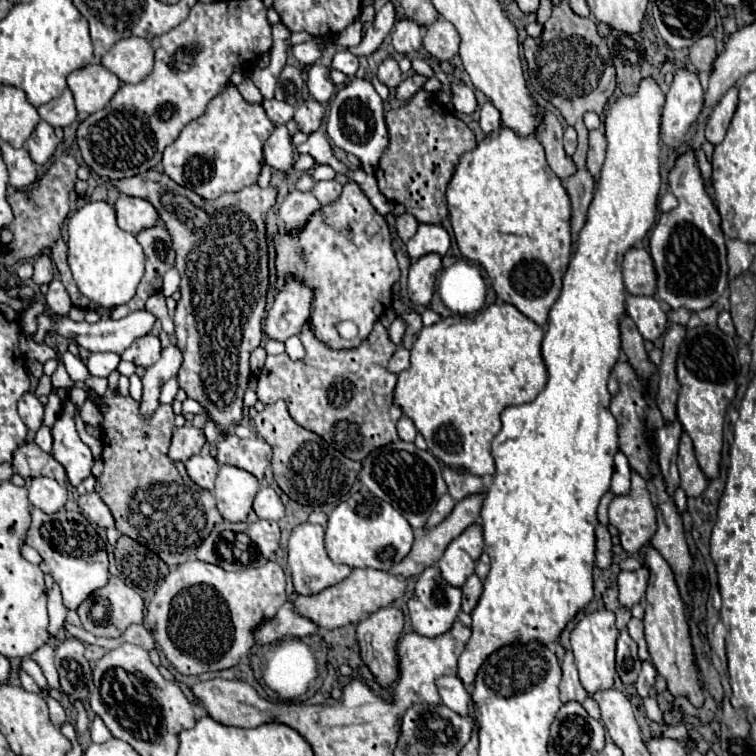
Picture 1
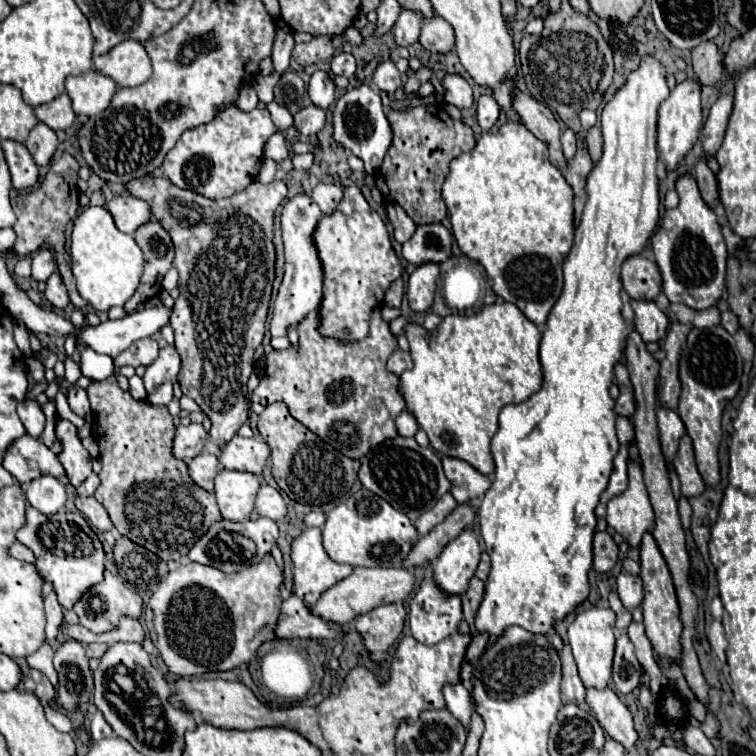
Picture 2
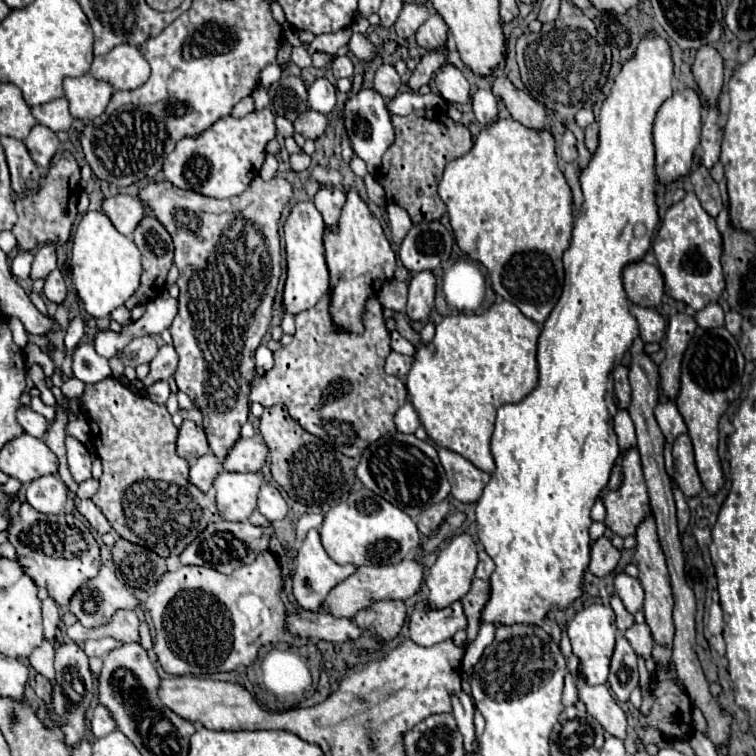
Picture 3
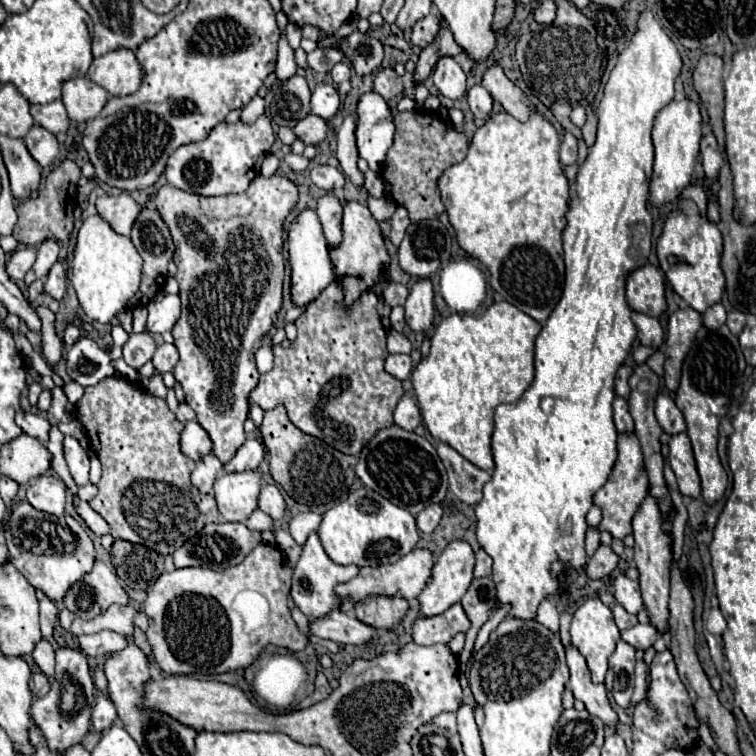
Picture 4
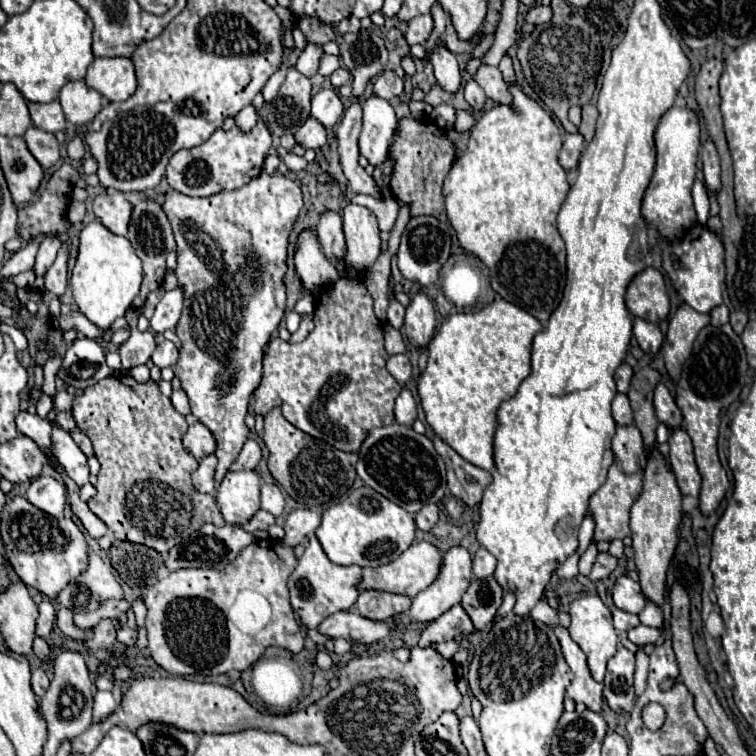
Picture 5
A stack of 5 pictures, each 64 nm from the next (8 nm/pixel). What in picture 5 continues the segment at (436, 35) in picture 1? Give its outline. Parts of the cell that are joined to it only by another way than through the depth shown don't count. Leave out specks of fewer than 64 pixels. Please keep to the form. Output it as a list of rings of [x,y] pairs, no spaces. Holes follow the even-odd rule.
[[[422,14],[422,16],[416,16],[414,20],[408,22],[404,38],[408,44],[424,44],[428,40],[430,32],[432,32],[432,16]]]

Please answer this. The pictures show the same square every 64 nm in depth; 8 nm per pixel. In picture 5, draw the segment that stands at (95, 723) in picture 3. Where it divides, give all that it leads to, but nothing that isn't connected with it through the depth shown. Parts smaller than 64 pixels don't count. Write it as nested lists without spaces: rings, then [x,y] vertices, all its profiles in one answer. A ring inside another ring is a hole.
[[[96,690],[96,694],[94,694],[94,722],[100,722],[106,716],[110,716],[114,712],[114,708],[116,708],[114,694]]]

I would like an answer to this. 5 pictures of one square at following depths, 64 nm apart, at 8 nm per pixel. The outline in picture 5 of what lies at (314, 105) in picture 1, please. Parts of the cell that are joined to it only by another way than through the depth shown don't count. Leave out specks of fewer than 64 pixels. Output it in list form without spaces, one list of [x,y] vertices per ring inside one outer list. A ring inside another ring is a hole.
[[[308,118],[308,120],[300,126],[300,130],[294,134],[294,138],[296,138],[296,142],[298,142],[300,146],[304,146],[306,150],[308,150],[308,148],[318,150],[318,148],[322,148],[322,146],[326,144],[326,128],[324,128],[322,124],[318,124],[318,120]]]

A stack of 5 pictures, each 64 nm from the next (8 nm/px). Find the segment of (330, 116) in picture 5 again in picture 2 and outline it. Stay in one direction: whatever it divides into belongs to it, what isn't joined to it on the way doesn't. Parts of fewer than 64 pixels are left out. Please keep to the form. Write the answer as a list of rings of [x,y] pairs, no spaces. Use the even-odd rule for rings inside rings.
[[[314,72],[314,76],[310,78],[310,84],[308,84],[308,96],[310,96],[312,104],[322,110],[326,110],[334,104],[336,86],[326,72]]]

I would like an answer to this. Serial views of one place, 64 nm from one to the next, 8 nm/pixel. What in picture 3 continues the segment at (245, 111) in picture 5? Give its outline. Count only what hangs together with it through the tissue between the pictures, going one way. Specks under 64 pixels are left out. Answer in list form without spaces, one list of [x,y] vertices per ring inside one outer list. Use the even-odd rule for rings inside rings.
[[[258,86],[254,90],[252,98],[254,98],[254,110],[262,110],[262,108],[266,108],[270,104],[270,96],[268,96],[268,92],[262,86]]]

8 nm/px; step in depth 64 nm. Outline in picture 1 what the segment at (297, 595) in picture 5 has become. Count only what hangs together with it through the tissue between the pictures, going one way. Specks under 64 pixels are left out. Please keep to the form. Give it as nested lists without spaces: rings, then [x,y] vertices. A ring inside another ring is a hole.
[[[300,524],[292,530],[290,542],[288,542],[288,564],[292,570],[292,580],[294,580],[294,590],[296,594],[302,596],[314,596],[318,592],[322,592],[328,586],[338,584],[340,580],[344,580],[352,568],[346,564],[334,564],[324,548],[324,528],[318,524]]]

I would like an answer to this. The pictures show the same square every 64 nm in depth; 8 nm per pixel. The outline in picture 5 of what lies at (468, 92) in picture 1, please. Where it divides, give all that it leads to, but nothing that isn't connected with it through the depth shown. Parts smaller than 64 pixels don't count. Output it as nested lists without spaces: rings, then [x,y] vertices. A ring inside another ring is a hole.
[[[438,44],[430,54],[430,62],[434,66],[434,76],[440,82],[440,86],[446,92],[456,92],[460,88],[460,82],[462,82],[456,56],[446,46]]]

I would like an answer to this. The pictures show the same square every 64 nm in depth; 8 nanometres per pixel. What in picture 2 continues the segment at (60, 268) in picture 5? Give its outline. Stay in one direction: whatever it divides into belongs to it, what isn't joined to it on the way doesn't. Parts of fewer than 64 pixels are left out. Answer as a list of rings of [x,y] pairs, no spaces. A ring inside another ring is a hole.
[[[54,272],[48,280],[46,280],[46,290],[44,290],[44,296],[46,300],[54,306],[54,308],[66,308],[68,306],[68,290],[60,278],[58,272]]]

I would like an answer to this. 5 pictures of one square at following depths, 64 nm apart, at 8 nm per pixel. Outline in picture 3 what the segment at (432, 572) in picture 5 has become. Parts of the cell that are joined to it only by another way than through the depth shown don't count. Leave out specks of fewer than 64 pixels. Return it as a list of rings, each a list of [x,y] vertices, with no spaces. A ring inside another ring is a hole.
[[[402,560],[392,566],[360,566],[356,574],[340,582],[332,588],[324,602],[324,610],[332,612],[334,616],[346,616],[354,618],[354,614],[362,608],[366,608],[374,600],[408,600],[412,598],[424,580],[424,566],[418,560]]]

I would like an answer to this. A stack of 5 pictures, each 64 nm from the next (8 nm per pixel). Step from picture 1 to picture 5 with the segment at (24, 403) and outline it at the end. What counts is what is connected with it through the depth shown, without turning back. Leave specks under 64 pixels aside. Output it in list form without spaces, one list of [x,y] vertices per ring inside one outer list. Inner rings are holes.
[[[20,412],[16,416],[16,426],[18,432],[28,436],[30,440],[34,440],[42,450],[50,448],[50,432],[52,432],[52,424],[44,418],[40,418],[38,414],[28,414],[28,412]]]

